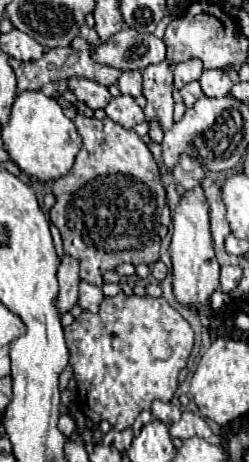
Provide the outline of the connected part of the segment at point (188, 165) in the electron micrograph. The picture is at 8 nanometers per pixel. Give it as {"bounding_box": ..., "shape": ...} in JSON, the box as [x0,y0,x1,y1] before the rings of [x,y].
{"bounding_box":[173,153,205,189],"shape":[[[185,153],[181,155],[179,163],[173,169],[173,179],[177,181],[177,185],[181,185],[183,189],[191,189],[195,185],[199,185],[203,181],[205,173],[203,167],[197,159],[189,159]]]}

